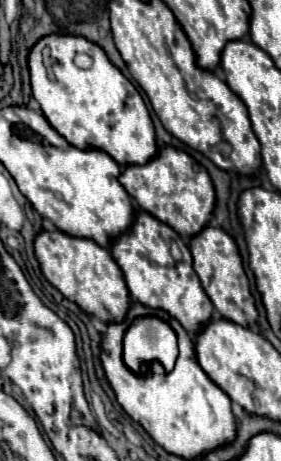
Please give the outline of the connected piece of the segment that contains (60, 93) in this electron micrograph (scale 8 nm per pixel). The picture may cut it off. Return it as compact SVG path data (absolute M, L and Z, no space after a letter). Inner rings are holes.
M51 33L51 37L41 37L31 47L27 61L31 93L39 101L49 125L65 137L67 143L79 149L101 149L119 165L145 165L157 153L153 123L143 97L133 83L111 65L99 45L85 37Z

